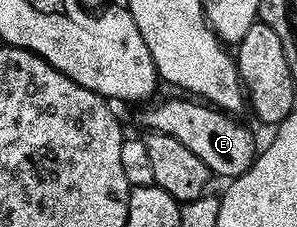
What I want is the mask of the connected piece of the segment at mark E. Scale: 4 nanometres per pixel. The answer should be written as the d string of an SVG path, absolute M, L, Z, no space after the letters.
M171 98L160 106L148 105L148 110L143 114L146 129L160 130L181 140L181 144L185 144L185 148L189 148L193 156L201 156L212 175L219 177L220 174L221 177L227 178L226 180L240 178L255 163L257 146L255 150L254 136L235 119L238 117L202 101L183 98Z

